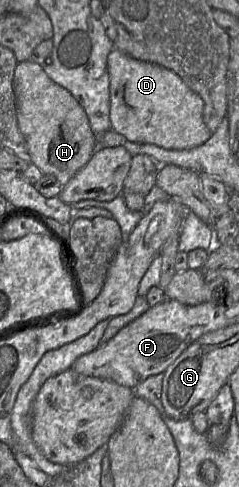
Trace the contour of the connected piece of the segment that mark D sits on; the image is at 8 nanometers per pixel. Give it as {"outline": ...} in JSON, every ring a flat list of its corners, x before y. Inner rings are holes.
{"outline":[[114,48,107,59,112,130,129,141,168,150,204,144,212,135,203,121,204,102,173,71,139,61]]}

